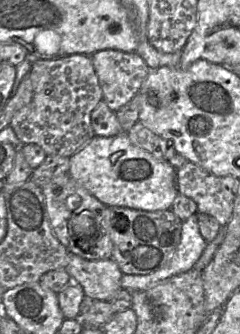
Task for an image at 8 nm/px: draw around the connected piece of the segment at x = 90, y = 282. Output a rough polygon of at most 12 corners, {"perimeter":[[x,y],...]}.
{"perimeter":[[69,252],[65,270],[87,300],[110,302],[123,273],[112,259]]}

